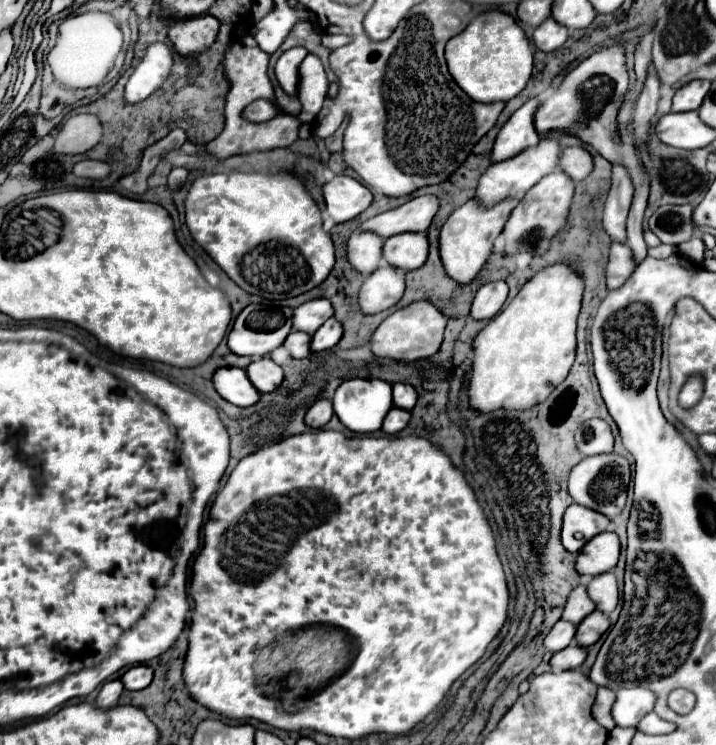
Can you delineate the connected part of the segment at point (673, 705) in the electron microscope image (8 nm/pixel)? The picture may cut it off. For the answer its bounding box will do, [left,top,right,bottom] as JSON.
[668,689,696,715]

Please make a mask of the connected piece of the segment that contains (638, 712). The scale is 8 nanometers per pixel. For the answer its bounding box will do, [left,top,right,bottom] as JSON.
[612,687,654,727]

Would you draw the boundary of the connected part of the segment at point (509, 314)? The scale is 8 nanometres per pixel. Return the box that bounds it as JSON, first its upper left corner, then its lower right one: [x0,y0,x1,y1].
[470,263,584,411]

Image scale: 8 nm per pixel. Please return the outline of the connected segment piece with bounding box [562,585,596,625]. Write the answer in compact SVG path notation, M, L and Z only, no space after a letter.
M578 585L568 597L562 619L570 621L572 625L578 625L578 621L582 621L582 617L588 617L588 613L592 613L594 609L596 609L596 605L590 601L590 597L586 593L586 587Z

